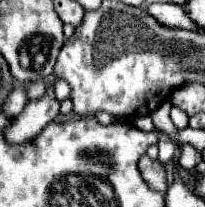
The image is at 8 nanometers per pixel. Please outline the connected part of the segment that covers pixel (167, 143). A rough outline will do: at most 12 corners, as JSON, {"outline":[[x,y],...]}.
{"outline":[[159,131],[158,160],[166,165],[176,145]]}

